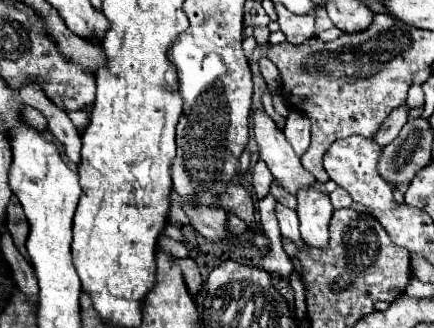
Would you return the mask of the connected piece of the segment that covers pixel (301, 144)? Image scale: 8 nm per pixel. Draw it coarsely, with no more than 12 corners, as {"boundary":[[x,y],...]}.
{"boundary":[[290,111],[284,135],[296,155],[310,145],[310,119]]}

